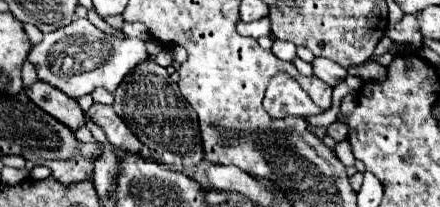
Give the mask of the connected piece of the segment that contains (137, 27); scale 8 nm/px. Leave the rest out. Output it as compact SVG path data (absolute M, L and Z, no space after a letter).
M124 24L122 32L127 36L138 37L145 41L150 38L150 33L144 24Z

